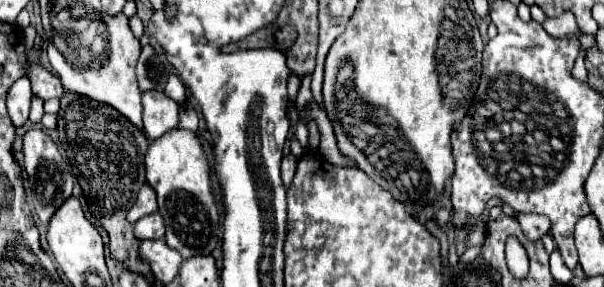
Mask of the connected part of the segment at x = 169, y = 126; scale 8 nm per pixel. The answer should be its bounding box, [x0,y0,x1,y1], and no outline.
[143,90,179,140]

